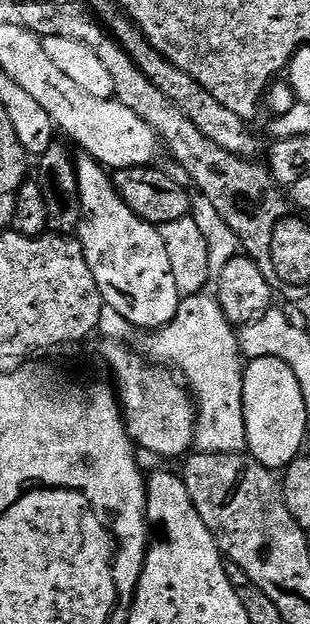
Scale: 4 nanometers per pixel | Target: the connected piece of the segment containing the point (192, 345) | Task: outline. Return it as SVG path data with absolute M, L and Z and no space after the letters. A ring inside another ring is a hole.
M198 290L193 296L184 297L177 311L177 317L166 324L164 328L145 330L139 335L139 329L127 322L119 310L105 307L99 316L97 332L105 335L109 342L133 342L136 336L136 347L148 356L155 364L168 366L176 370L183 377L184 383L191 389L191 395L197 405L197 438L196 447L202 452L245 452L249 439L245 425L245 411L243 410L243 382L245 381L246 361L241 355L241 342L234 325L223 314L221 303L216 295L209 290Z

